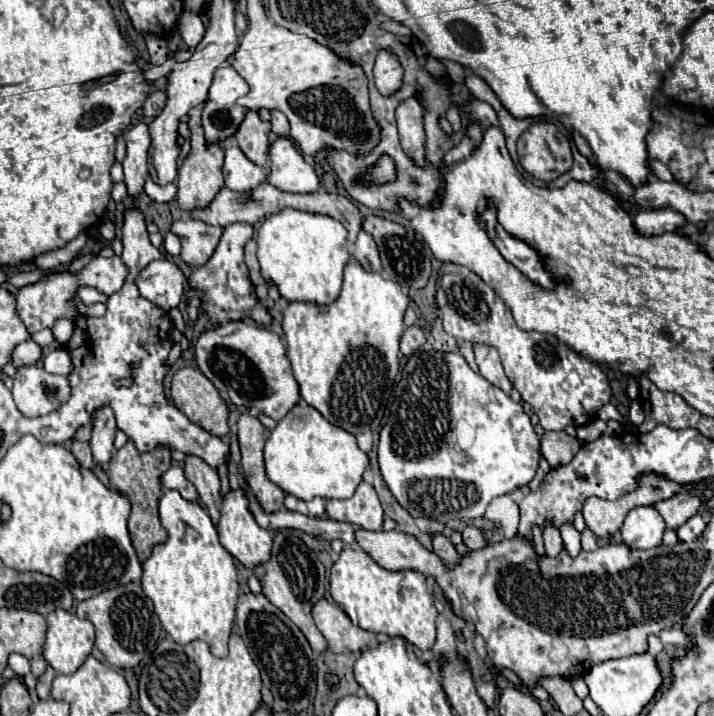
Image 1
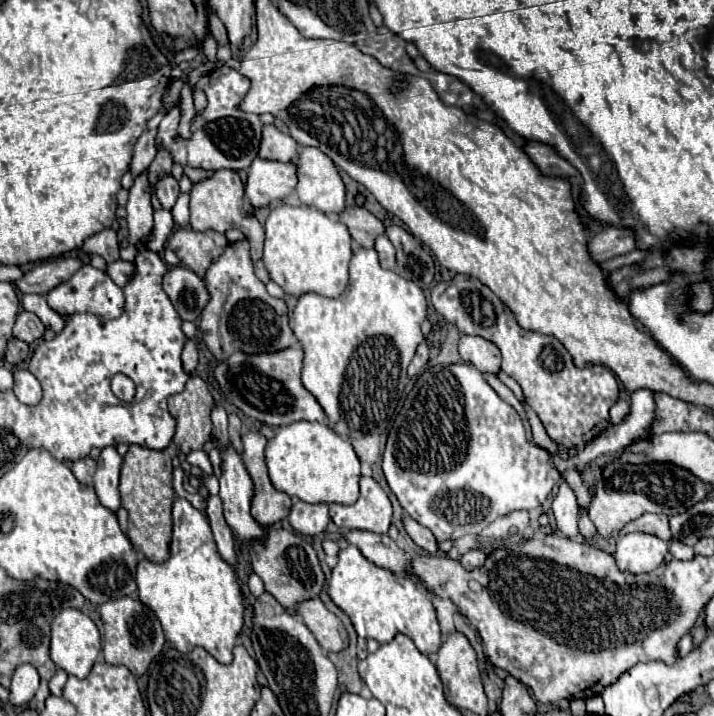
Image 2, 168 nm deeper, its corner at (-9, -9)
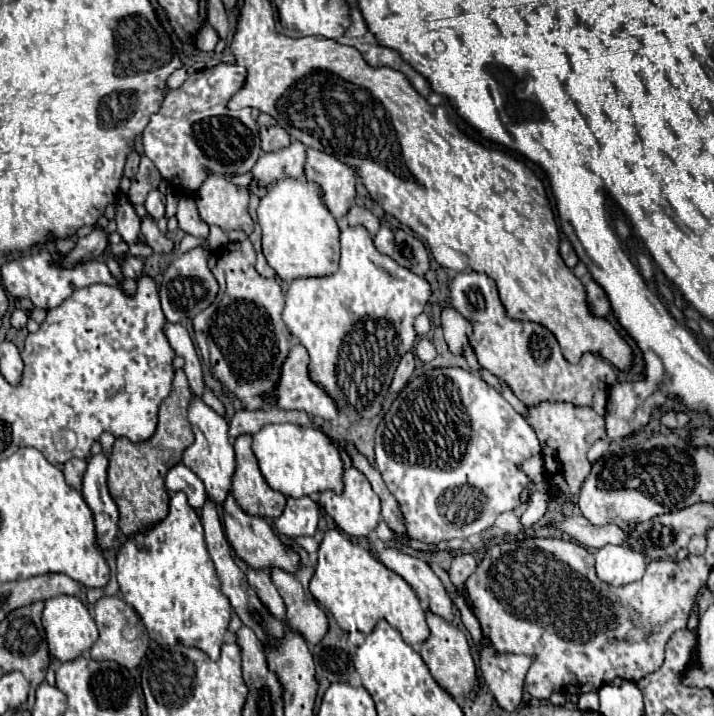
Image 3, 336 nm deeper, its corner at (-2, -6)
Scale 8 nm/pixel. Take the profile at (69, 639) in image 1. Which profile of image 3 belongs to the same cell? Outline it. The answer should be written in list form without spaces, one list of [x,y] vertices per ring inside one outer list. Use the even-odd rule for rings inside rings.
[[[58,595],[54,599],[48,599],[42,611],[42,625],[46,629],[50,655],[56,657],[58,661],[72,661],[80,657],[98,639],[98,629],[88,607],[78,597],[72,597],[72,595]]]

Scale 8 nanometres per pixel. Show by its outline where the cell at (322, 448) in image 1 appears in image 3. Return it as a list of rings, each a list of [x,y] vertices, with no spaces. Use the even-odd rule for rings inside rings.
[[[292,423],[282,425],[264,425],[258,433],[252,435],[252,451],[258,457],[260,471],[266,479],[266,483],[280,491],[282,495],[290,497],[302,497],[302,495],[314,495],[322,493],[326,489],[332,489],[336,493],[342,491],[342,471],[344,463],[340,457],[340,449],[330,443],[330,439],[314,429],[314,427],[300,427]]]

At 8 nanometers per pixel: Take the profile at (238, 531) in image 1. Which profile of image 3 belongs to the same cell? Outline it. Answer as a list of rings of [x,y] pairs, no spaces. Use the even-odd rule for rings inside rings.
[[[192,395],[190,405],[188,405],[188,423],[194,431],[194,443],[184,451],[182,463],[186,467],[190,467],[204,483],[206,493],[212,501],[216,503],[224,503],[228,491],[230,491],[230,483],[232,483],[232,475],[234,475],[234,449],[228,441],[228,423],[222,415],[218,415],[214,409],[210,409],[200,397]]]

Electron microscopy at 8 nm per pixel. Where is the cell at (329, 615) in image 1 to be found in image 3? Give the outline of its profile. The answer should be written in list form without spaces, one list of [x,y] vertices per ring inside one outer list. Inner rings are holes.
[[[272,567],[270,577],[286,605],[286,627],[302,635],[308,643],[318,643],[328,631],[328,619],[316,599],[302,589],[300,581],[292,573]]]

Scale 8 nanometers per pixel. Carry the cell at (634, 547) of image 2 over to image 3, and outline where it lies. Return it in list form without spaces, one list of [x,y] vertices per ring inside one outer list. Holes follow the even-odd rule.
[[[606,545],[596,551],[596,575],[608,585],[622,587],[638,581],[646,571],[646,557],[624,545]]]

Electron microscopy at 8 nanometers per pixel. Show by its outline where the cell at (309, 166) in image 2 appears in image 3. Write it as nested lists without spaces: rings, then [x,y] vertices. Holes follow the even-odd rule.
[[[308,149],[306,155],[308,157],[304,177],[308,181],[316,181],[322,187],[324,201],[330,213],[336,219],[344,217],[350,211],[356,197],[356,169],[318,149]]]

